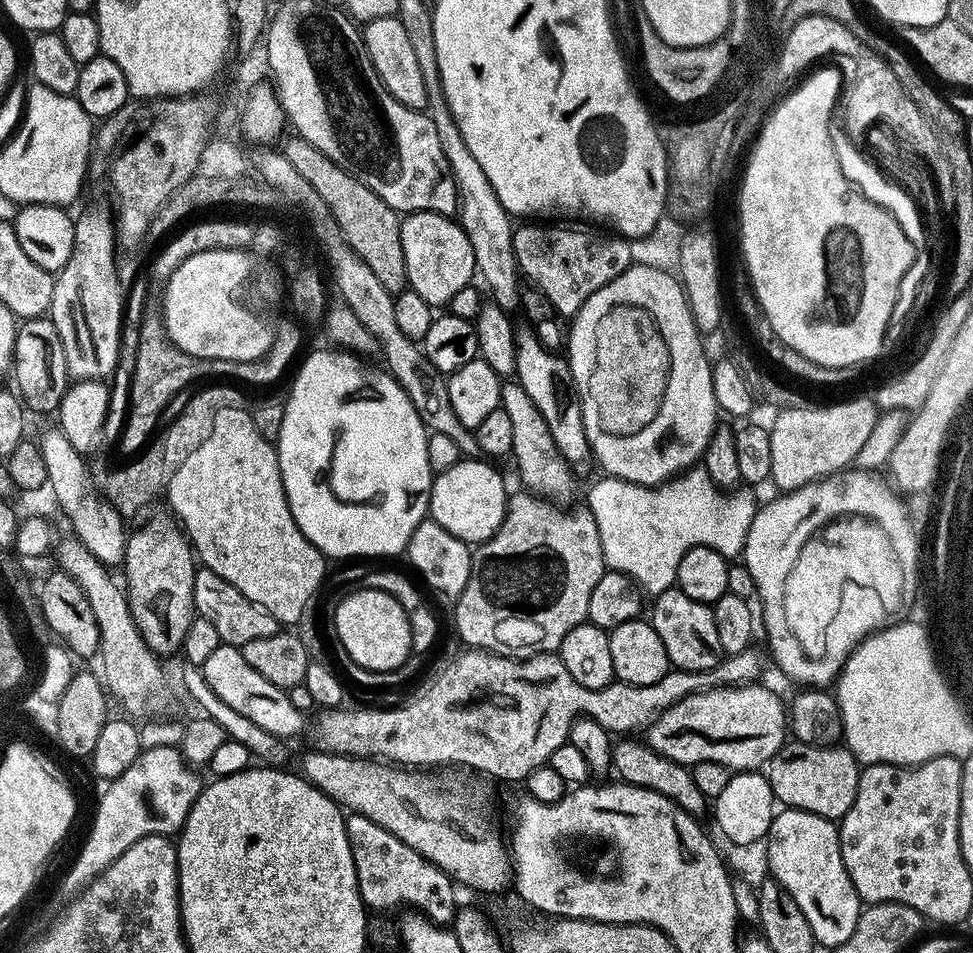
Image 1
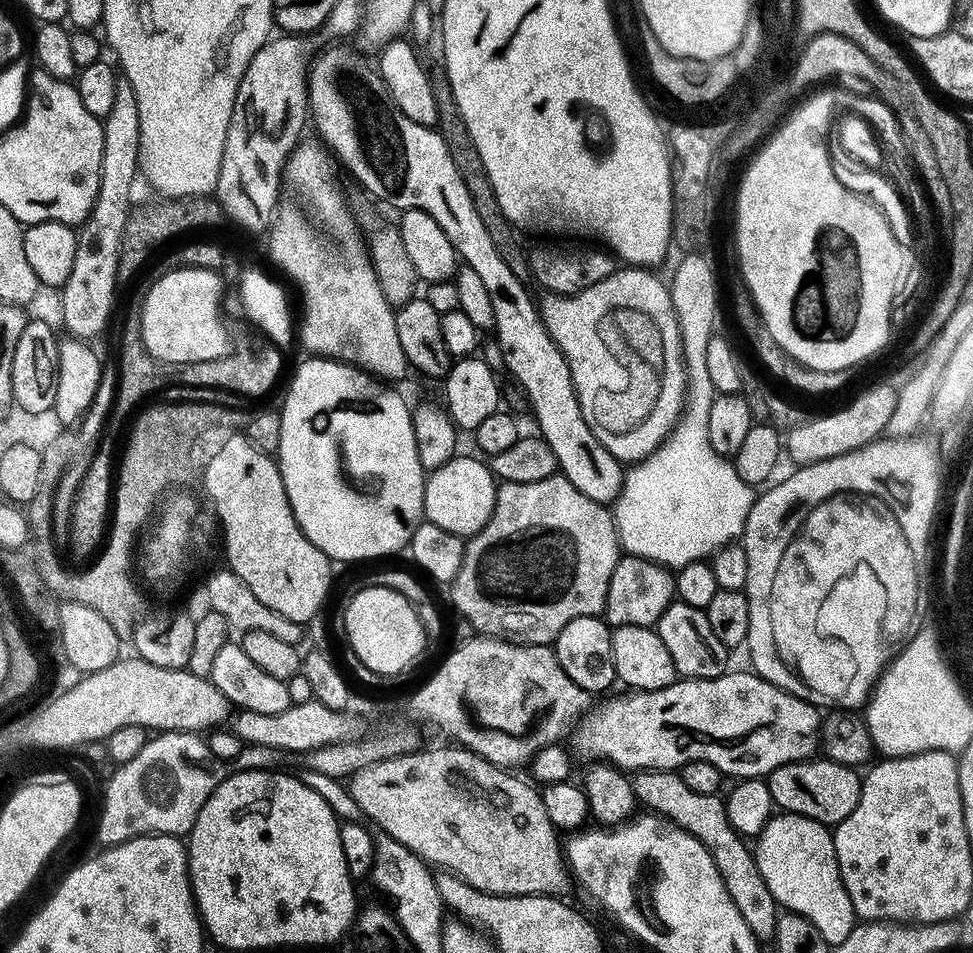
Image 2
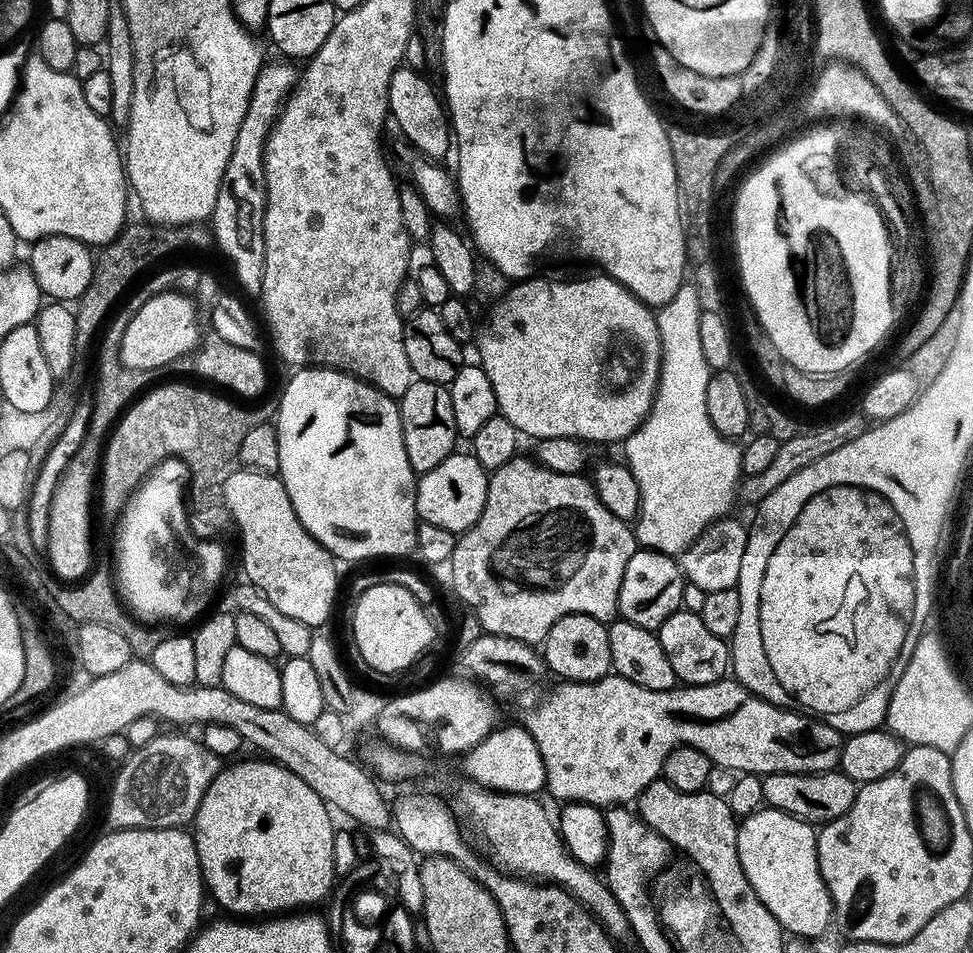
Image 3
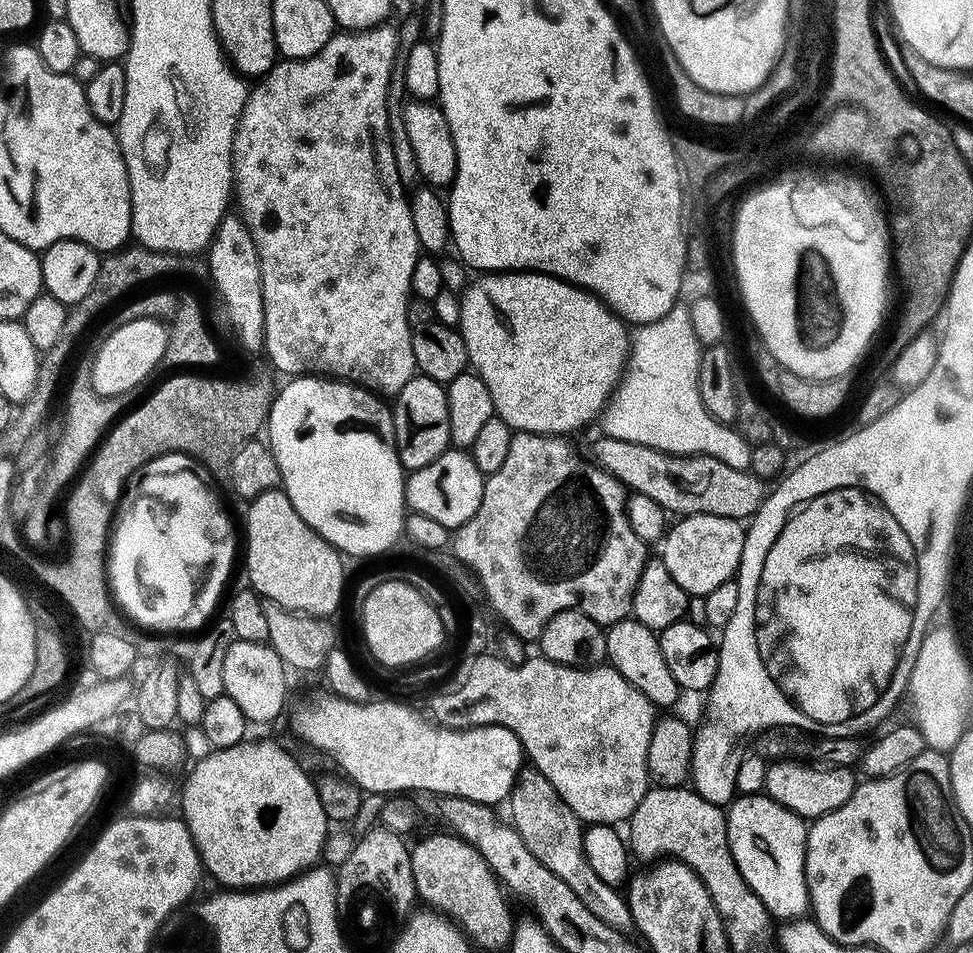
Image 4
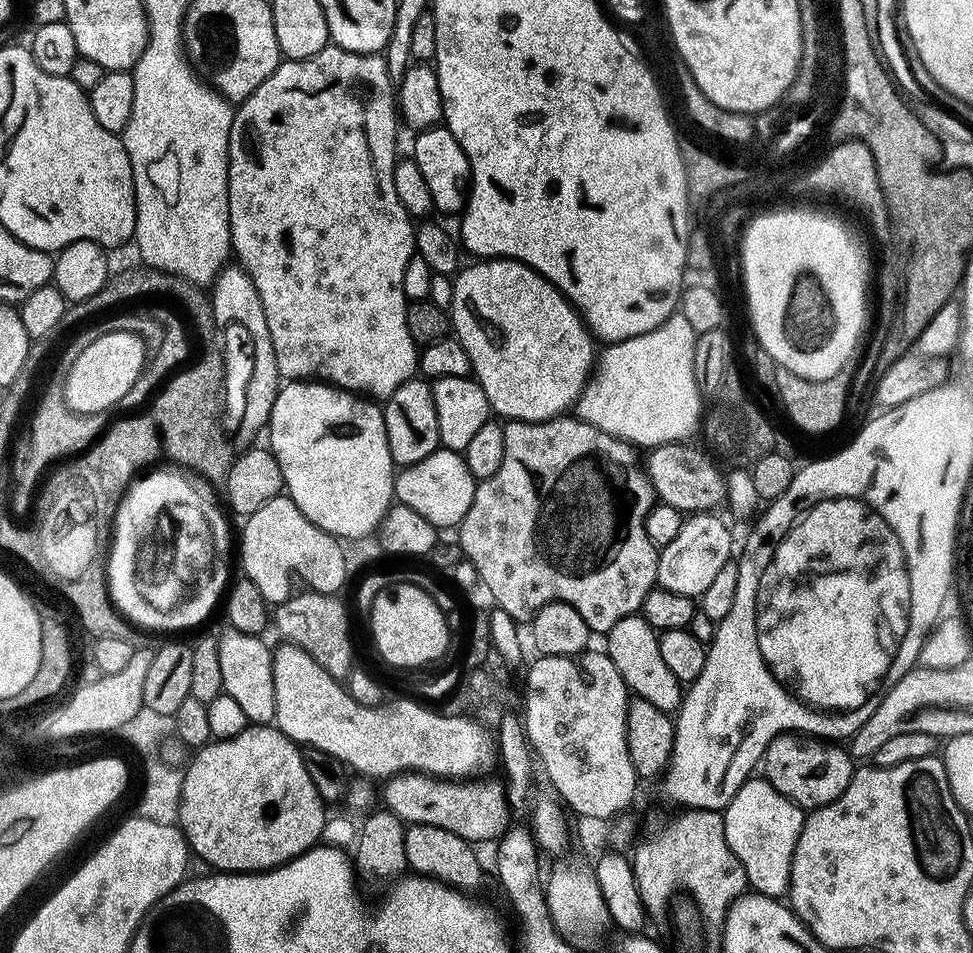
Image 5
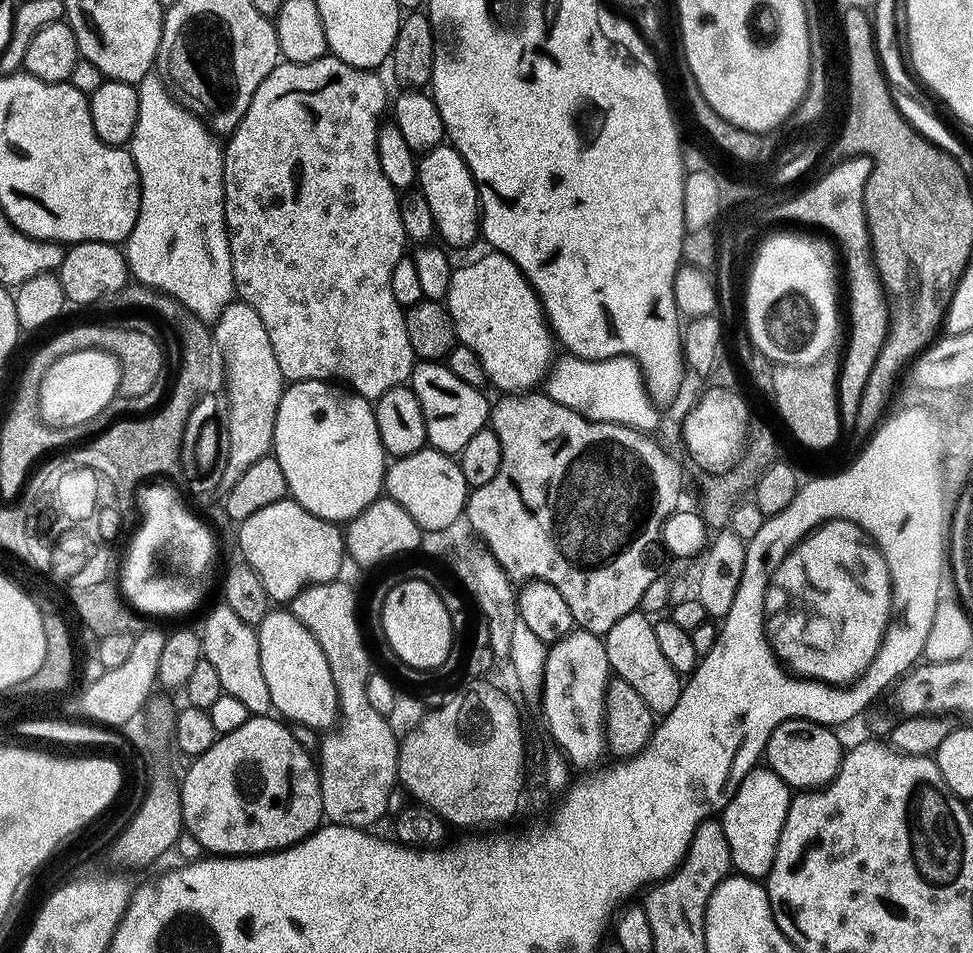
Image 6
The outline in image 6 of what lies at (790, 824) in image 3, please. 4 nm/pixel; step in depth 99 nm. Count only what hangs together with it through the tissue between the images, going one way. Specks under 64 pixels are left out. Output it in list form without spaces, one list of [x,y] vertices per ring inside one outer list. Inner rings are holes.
[[[757,766],[746,774],[746,778],[736,786],[736,792],[732,799],[722,809],[722,827],[724,837],[729,844],[729,854],[731,856],[731,867],[739,875],[751,876],[753,878],[767,877],[768,871],[772,868],[772,863],[776,857],[776,847],[782,834],[782,826],[788,817],[788,806],[790,803],[790,789],[778,774],[774,774],[767,766]]]

